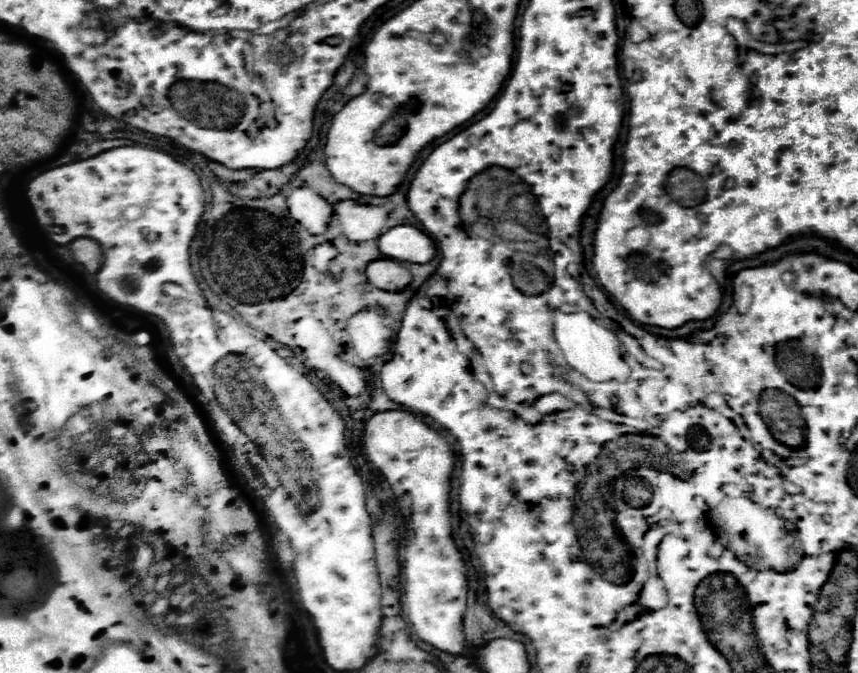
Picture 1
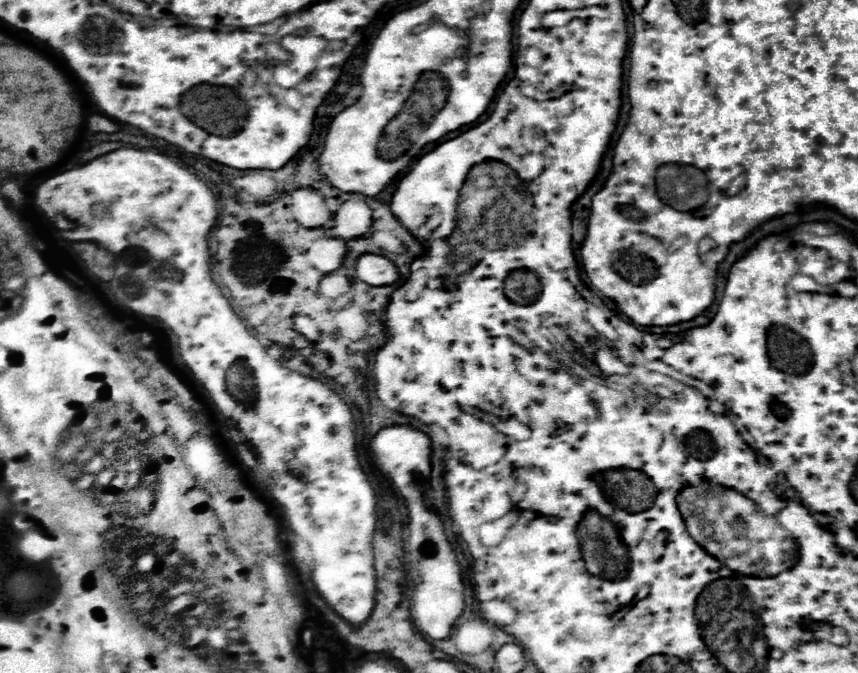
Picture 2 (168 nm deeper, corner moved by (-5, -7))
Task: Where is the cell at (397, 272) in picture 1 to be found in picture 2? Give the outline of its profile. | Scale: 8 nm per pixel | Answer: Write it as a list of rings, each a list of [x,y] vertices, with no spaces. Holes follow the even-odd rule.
[[[362,254],[356,260],[356,276],[372,286],[386,286],[398,280],[396,266],[386,256],[378,254]]]

